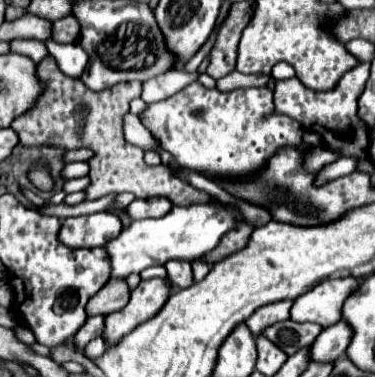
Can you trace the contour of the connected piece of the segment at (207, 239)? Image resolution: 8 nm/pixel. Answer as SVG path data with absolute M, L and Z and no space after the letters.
M188 205L188 207L172 207L160 219L134 221L130 227L122 229L122 233L110 239L104 249L110 261L110 279L126 279L132 273L140 273L152 265L164 265L170 259L192 261L210 249L214 249L224 233L234 227L240 213L230 205Z

